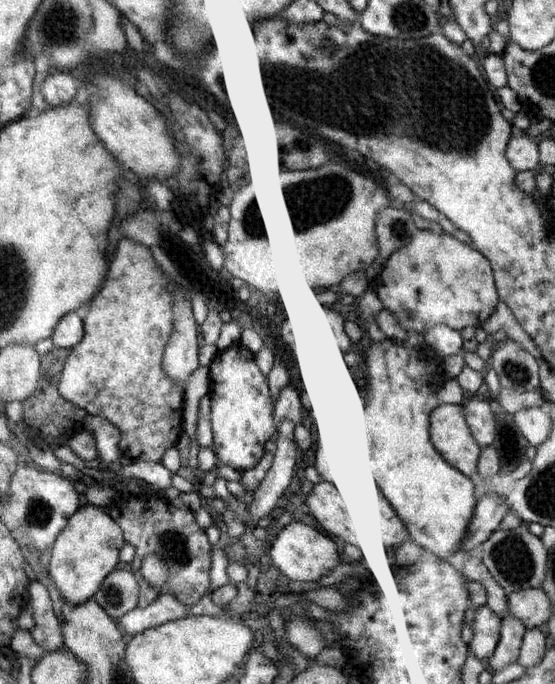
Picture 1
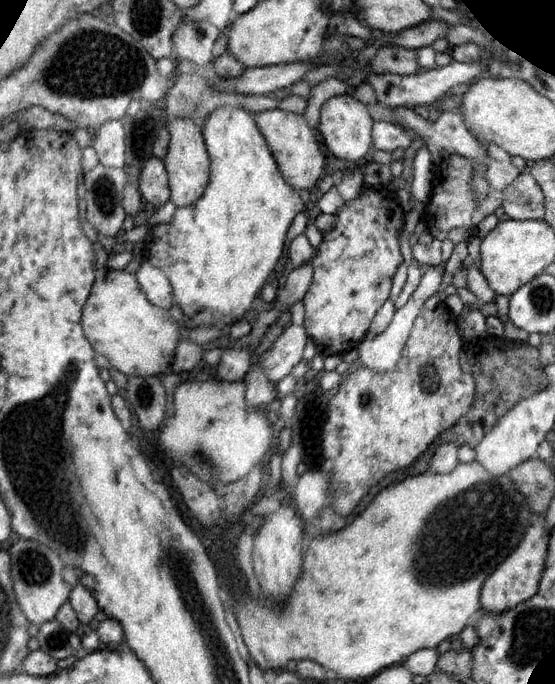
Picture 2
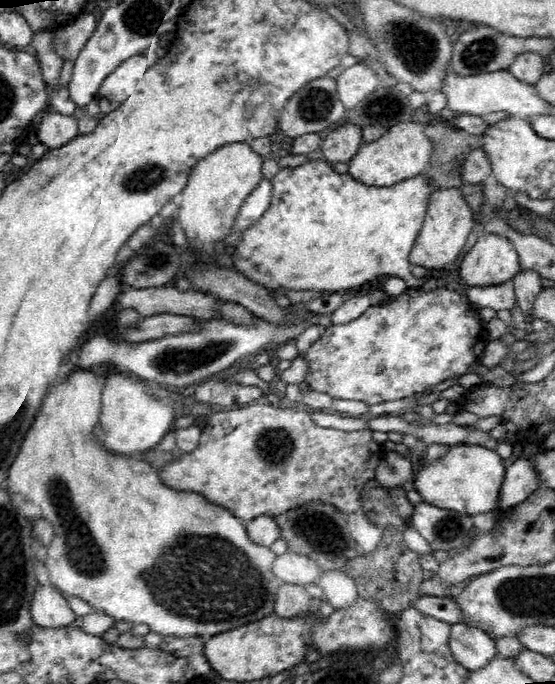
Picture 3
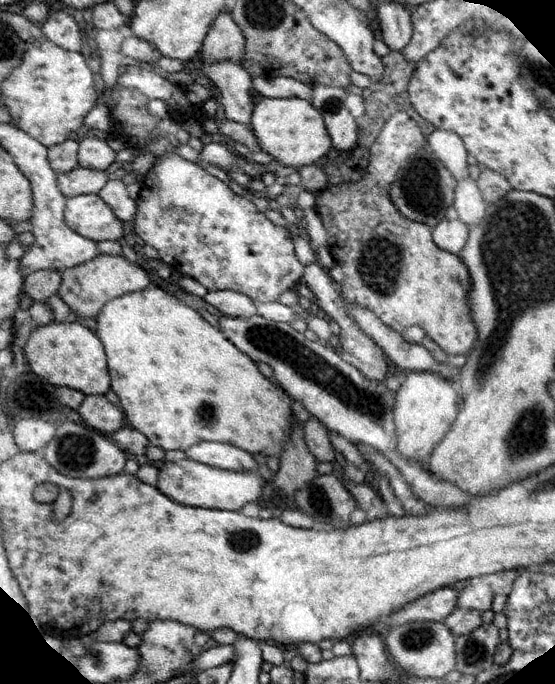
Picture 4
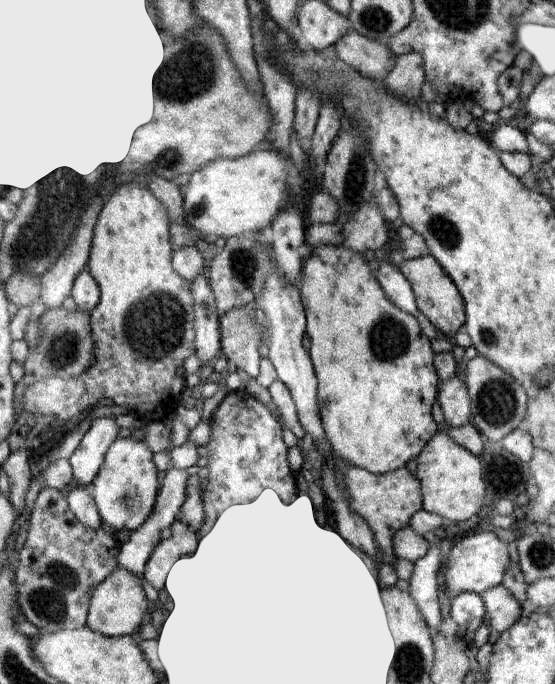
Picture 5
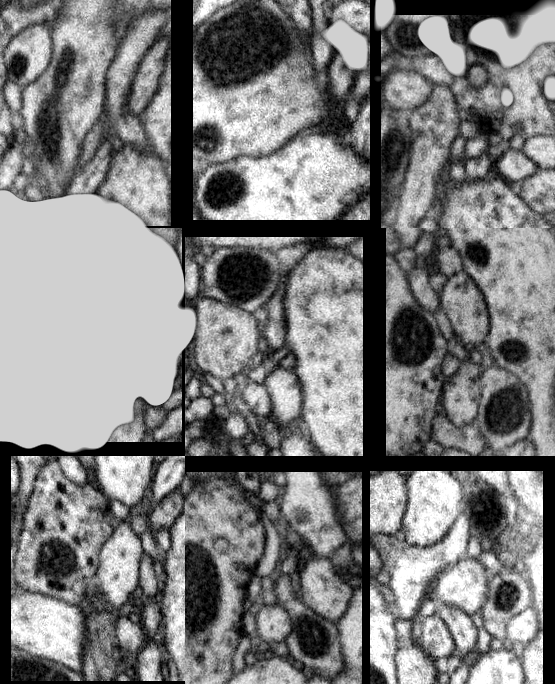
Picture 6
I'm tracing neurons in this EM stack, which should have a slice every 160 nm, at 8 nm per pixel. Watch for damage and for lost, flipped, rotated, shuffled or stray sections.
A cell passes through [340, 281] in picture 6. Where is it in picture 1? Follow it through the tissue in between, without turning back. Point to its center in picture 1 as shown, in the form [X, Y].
[394, 442]

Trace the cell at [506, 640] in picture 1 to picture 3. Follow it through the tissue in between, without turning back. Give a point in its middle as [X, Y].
[481, 93]

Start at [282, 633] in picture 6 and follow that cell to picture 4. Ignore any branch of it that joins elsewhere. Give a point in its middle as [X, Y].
[94, 152]

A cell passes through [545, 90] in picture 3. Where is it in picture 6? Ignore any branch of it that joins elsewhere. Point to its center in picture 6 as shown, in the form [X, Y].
[465, 633]

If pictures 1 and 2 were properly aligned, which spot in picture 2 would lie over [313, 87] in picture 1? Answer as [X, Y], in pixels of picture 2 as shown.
[149, 556]

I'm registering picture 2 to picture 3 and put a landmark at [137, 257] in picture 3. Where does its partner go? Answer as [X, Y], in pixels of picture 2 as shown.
[138, 422]

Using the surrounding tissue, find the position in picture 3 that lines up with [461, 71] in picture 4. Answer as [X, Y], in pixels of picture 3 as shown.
[378, 644]

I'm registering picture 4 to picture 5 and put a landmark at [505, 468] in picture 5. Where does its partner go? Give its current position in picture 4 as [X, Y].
[28, 403]

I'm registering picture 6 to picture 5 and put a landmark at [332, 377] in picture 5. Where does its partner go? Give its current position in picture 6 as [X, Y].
[321, 389]

